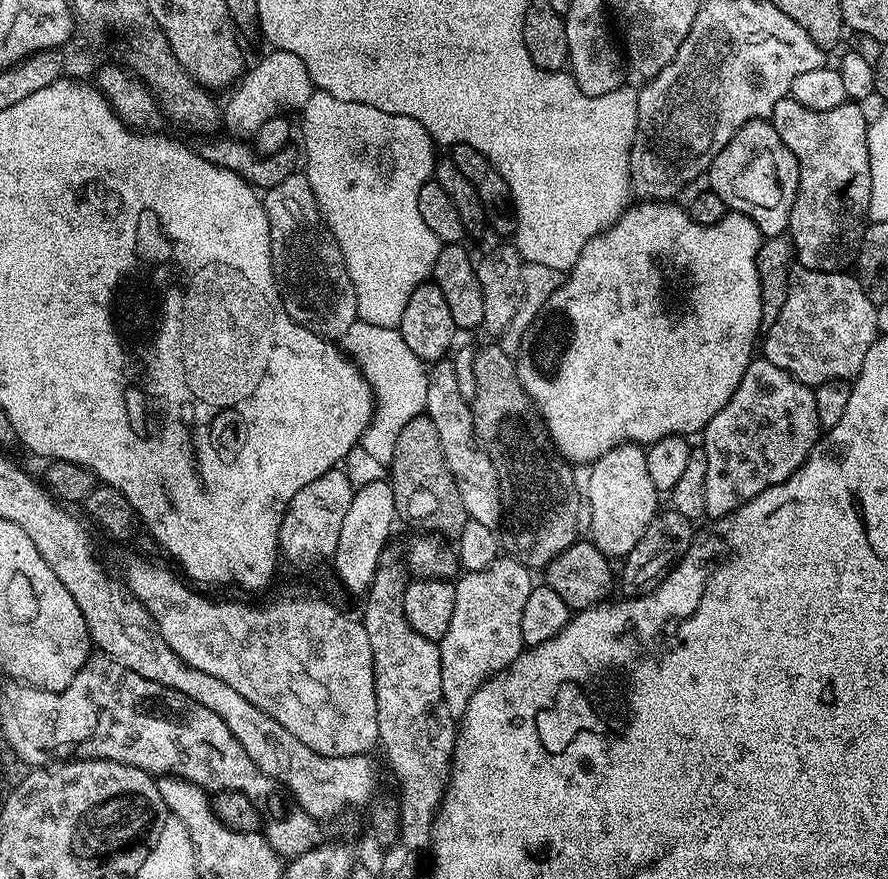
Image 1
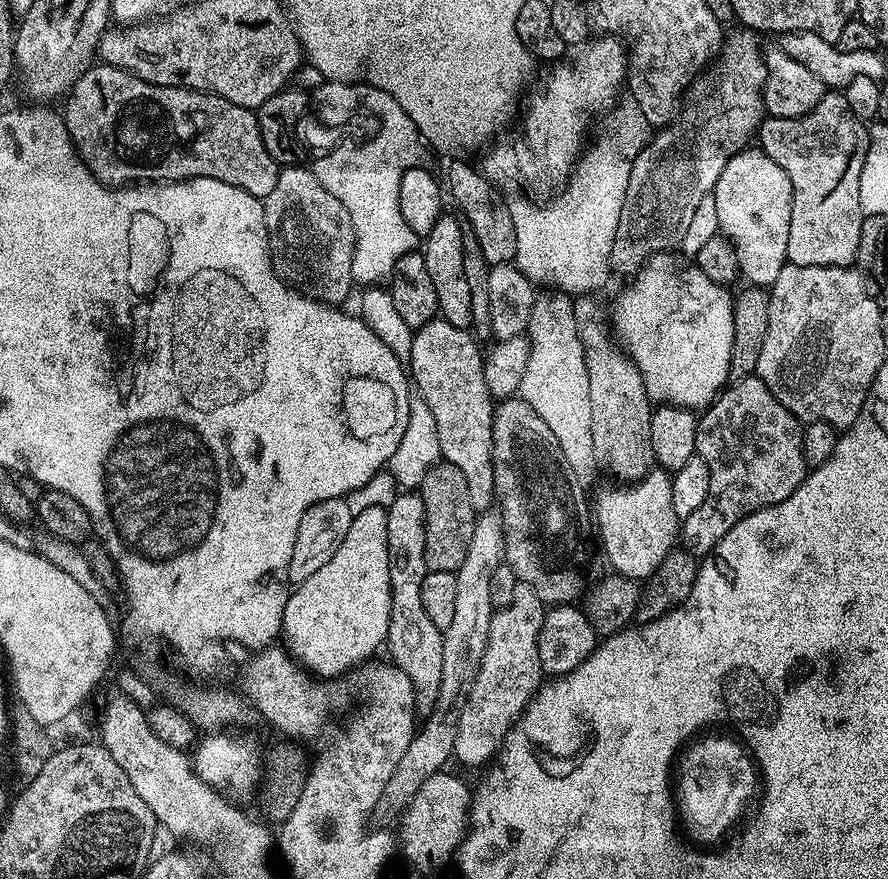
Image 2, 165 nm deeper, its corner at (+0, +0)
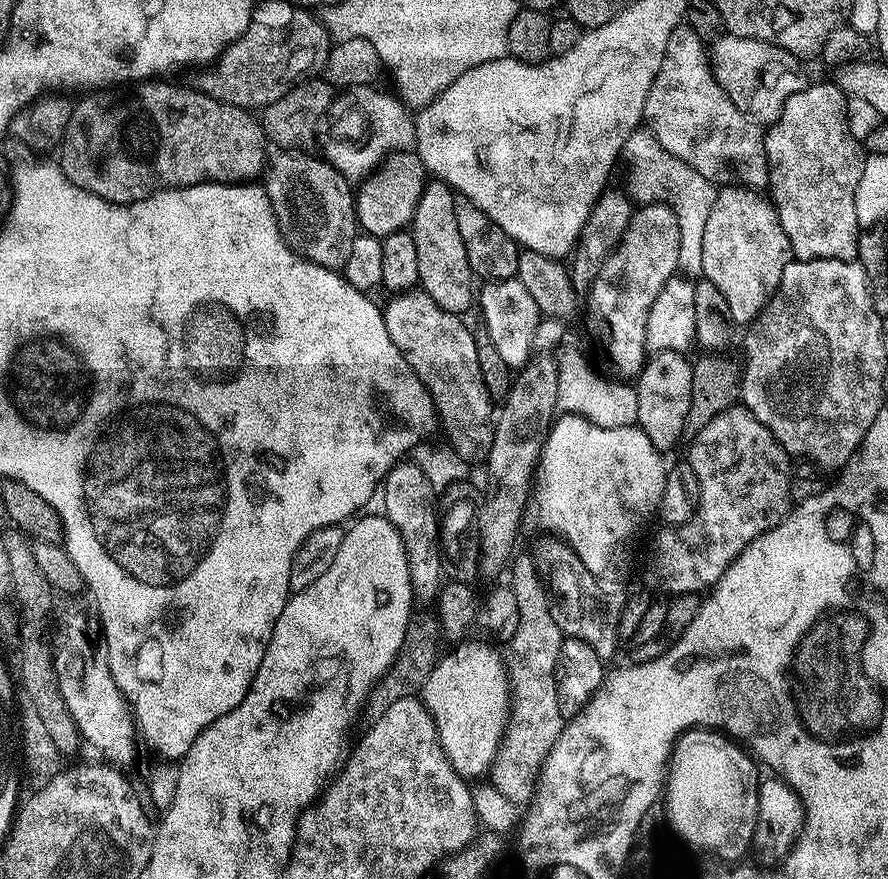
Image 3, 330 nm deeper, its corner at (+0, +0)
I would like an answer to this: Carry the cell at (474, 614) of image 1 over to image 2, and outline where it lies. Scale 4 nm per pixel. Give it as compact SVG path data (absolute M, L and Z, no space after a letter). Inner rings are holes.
M517 583L514 602L510 602L510 606L493 611L488 645L484 651L478 674L472 683L472 689L468 692L460 708L456 737L454 738L455 759L457 761L460 759L468 768L476 768L479 764L484 763L487 765L497 755L505 734L512 729L512 725L528 707L532 701L532 695L542 683L540 659L538 658L538 630L542 630L545 611L546 605L538 598L538 594L534 594L534 590L530 586L521 583Z

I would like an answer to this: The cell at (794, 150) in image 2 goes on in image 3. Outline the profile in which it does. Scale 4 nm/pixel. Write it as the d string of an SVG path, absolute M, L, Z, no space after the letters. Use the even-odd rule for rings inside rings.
M828 82L828 84L809 83L807 88L798 90L798 94L790 94L790 98L786 98L786 106L782 106L782 114L773 124L767 125L764 134L764 153L768 159L770 199L776 205L776 213L782 222L782 230L786 230L786 238L790 238L792 254L797 260L856 260L860 255L862 226L858 222L858 214L854 210L854 194L858 190L858 178L862 178L866 156L862 151L861 141L855 140L848 129L846 122L848 101L849 97L845 96L844 91L835 82Z

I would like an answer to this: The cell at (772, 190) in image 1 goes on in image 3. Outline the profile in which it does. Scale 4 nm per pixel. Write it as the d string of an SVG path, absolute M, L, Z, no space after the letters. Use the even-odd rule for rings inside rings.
M724 186L717 191L714 206L710 206L710 218L706 218L706 230L702 233L702 276L722 290L733 325L747 326L756 319L756 315L768 305L778 290L782 270L786 270L792 259L790 238L786 238L786 230L782 230L776 205L763 191L743 186Z

